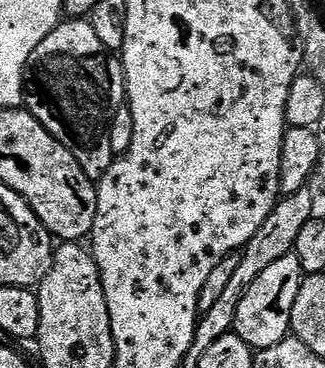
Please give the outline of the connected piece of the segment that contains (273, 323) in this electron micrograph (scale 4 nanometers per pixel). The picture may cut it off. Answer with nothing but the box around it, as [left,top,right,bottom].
[234,253,305,352]

